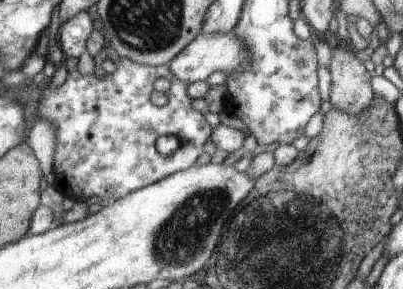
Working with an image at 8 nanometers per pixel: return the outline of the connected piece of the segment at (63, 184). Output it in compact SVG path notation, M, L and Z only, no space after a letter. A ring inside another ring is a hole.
M119 58L114 63L114 72L106 73L104 78L70 70L58 88L46 86L40 94L38 110L33 113L36 121L46 120L48 124L54 124L56 144L51 183L54 190L65 196L68 203L82 204L92 196L101 198L102 203L111 203L192 165L203 152L202 146L208 140L212 127L204 120L203 114L190 106L192 99L186 94L186 88L187 84L170 74L167 64L151 67L130 62L126 58ZM156 78L166 78L170 82L170 87L165 91L166 104L162 106L150 102L152 84ZM170 134L176 136L178 146L171 154L162 155L156 151L154 142L159 136Z

